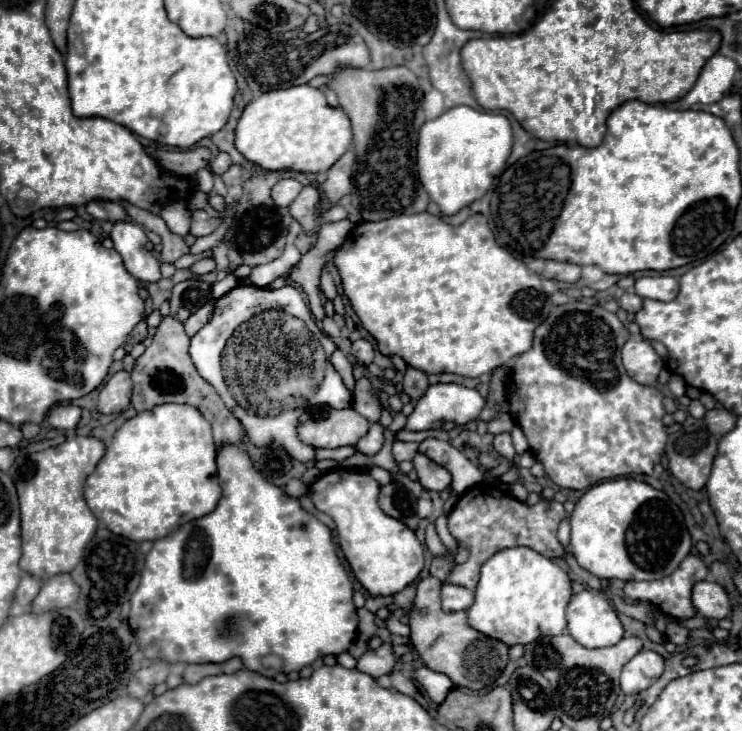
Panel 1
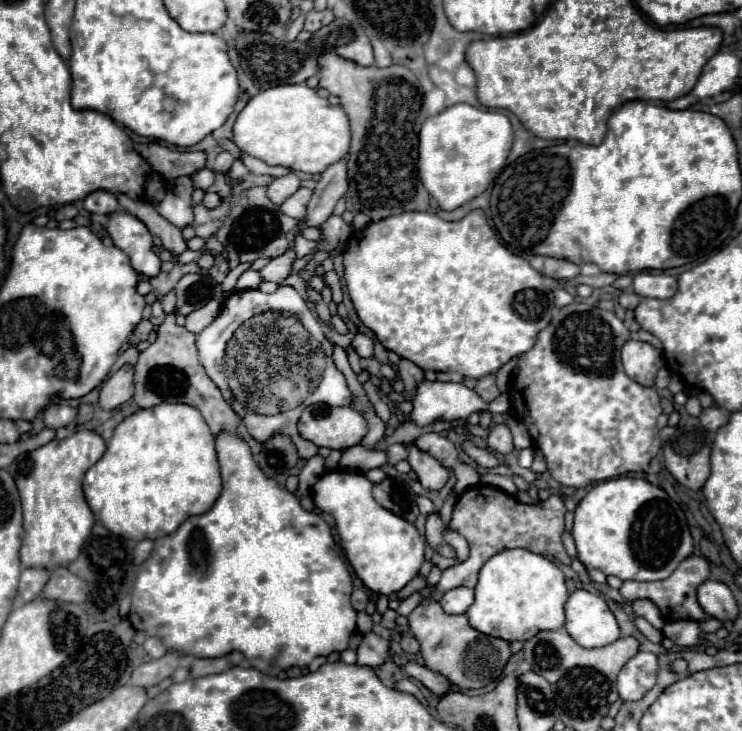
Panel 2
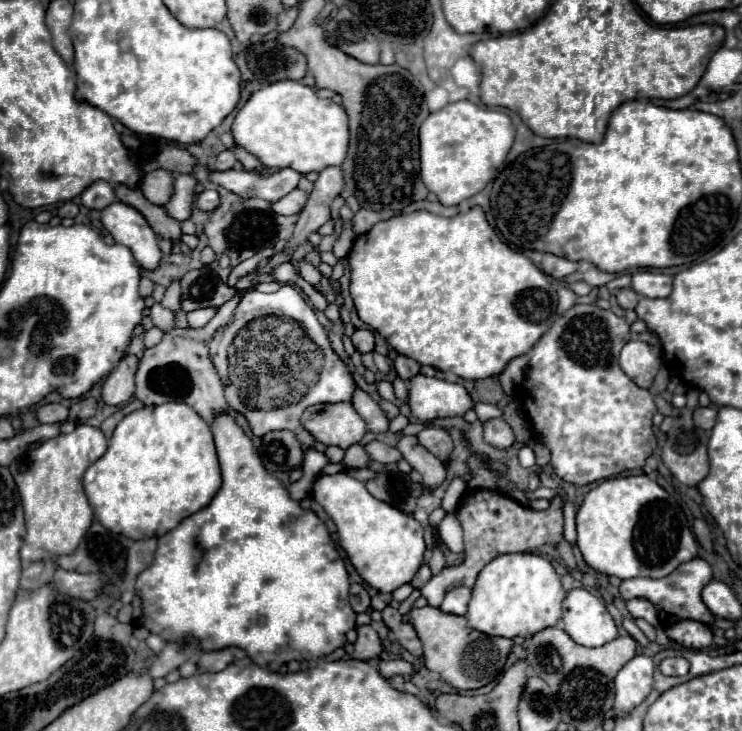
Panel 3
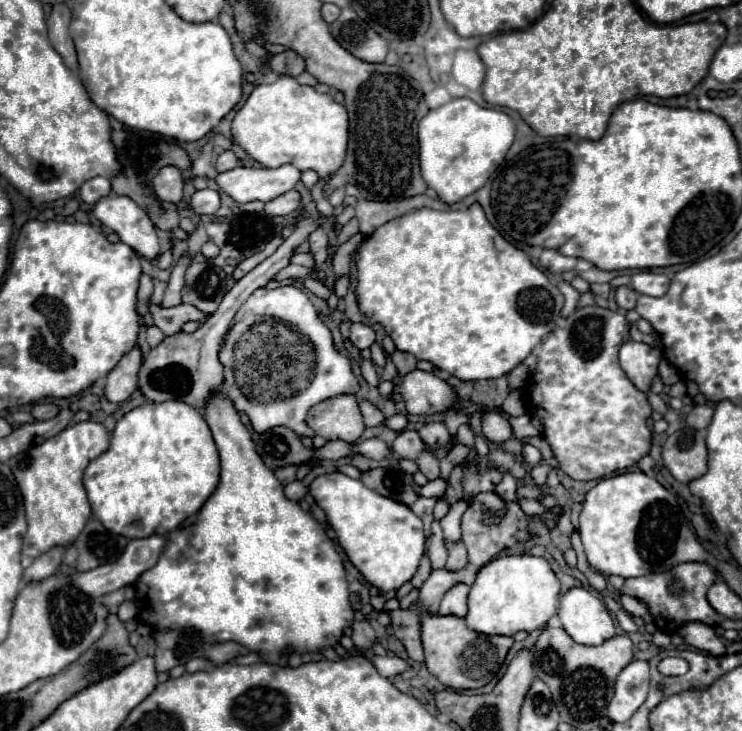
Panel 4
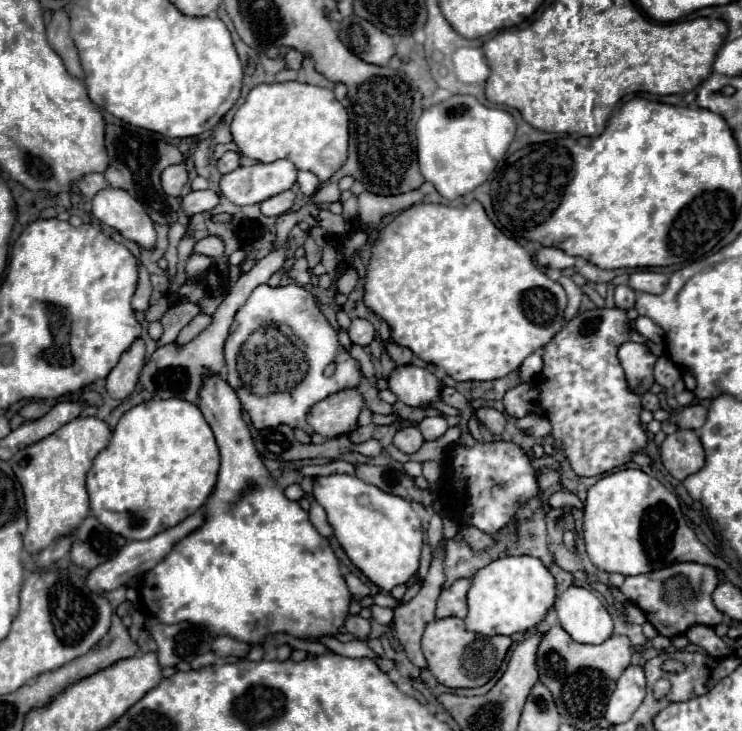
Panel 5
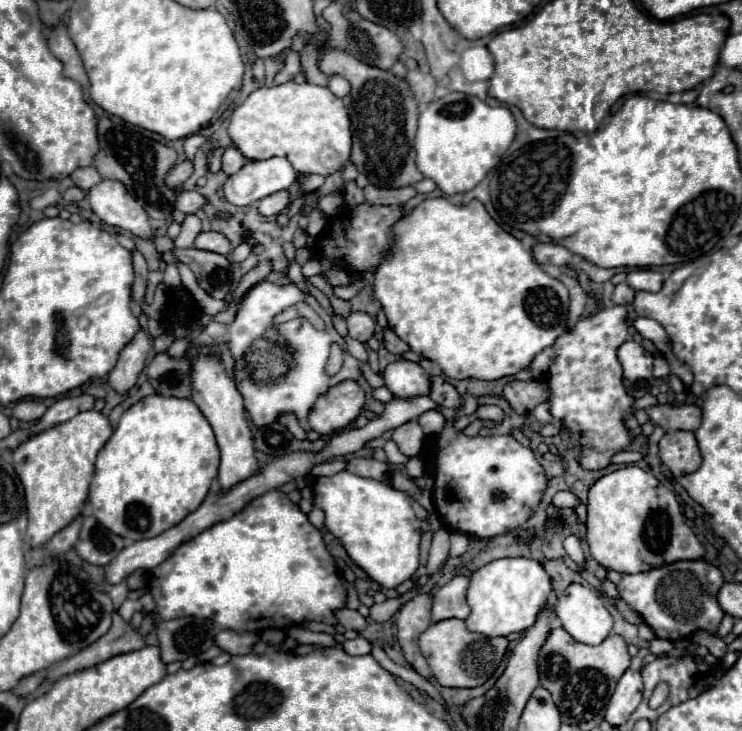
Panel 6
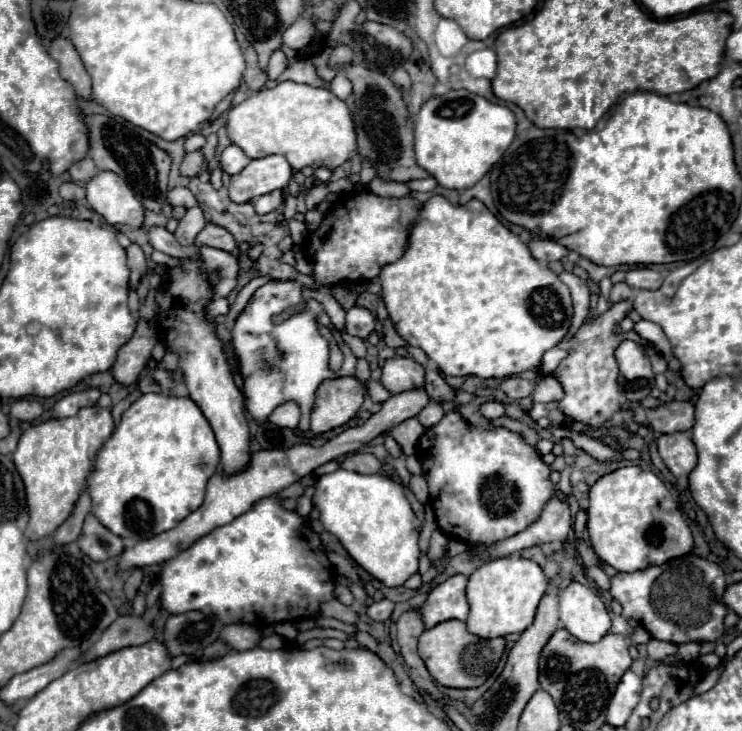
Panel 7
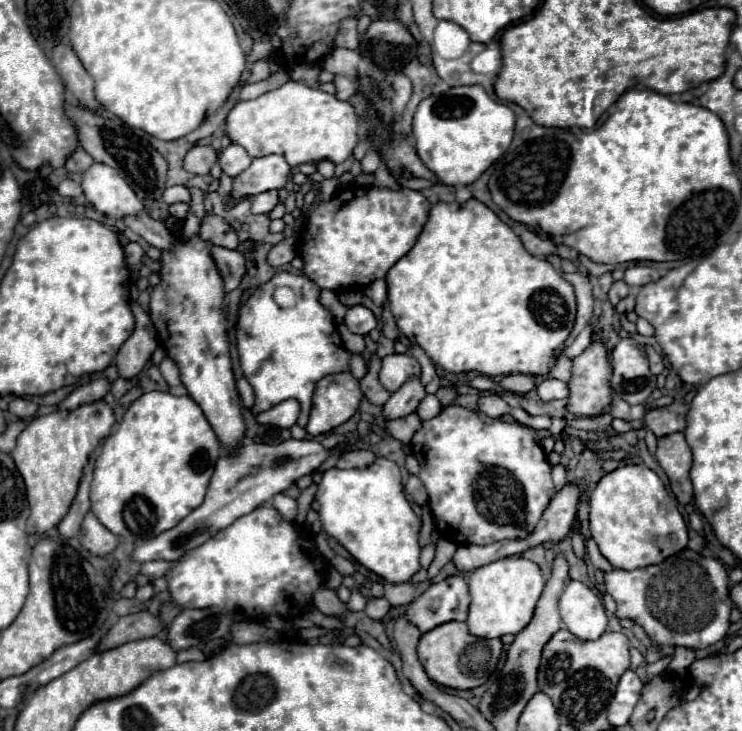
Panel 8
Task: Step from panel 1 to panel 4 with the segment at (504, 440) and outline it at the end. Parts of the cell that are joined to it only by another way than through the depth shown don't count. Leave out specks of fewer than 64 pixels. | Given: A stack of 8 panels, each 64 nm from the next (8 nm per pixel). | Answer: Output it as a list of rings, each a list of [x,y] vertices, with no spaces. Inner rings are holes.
[[[484,410],[482,412],[482,432],[488,440],[500,444],[512,436],[512,426],[508,418],[504,418],[502,414],[494,410]]]

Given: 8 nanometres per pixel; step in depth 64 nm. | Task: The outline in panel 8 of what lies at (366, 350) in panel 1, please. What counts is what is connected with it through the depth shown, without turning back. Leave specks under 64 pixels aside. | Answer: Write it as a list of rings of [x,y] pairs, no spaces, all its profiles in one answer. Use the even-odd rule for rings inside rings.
[[[362,304],[348,308],[346,316],[344,316],[344,324],[350,328],[350,332],[354,334],[368,334],[372,328],[376,328],[376,318],[374,312]]]

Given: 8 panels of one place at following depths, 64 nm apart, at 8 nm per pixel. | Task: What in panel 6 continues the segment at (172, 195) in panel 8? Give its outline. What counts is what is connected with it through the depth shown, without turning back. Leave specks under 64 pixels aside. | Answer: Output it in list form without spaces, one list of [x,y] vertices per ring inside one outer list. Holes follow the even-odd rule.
[[[178,192],[176,194],[176,202],[174,202],[174,206],[178,208],[178,210],[182,210],[184,214],[192,214],[192,212],[198,212],[202,206],[206,204],[206,198],[202,196],[202,194],[198,194],[198,192]]]

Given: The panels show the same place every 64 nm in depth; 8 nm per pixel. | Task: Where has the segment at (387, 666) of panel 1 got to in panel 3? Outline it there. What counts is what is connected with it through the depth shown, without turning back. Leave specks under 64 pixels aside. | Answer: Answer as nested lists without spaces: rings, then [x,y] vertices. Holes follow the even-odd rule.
[[[356,626],[358,638],[354,642],[354,658],[360,660],[370,660],[370,658],[378,658],[382,652],[382,642],[376,634],[376,630],[372,626]]]

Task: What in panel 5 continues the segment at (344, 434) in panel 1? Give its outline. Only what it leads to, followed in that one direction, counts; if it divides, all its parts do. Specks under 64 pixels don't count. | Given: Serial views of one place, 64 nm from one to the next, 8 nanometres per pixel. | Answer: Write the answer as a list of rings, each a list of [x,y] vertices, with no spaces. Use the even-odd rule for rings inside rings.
[[[344,388],[316,402],[308,412],[308,424],[324,438],[350,434],[358,428],[356,420],[362,406],[364,398],[358,388]]]

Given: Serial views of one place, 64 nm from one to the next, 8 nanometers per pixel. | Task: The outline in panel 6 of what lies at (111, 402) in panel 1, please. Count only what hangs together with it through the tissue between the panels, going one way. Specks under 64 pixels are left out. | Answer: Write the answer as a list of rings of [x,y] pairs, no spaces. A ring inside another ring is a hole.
[[[140,330],[132,342],[128,342],[122,352],[120,358],[116,362],[116,366],[112,368],[112,372],[108,374],[108,384],[118,392],[118,394],[126,394],[138,380],[138,374],[142,372],[144,364],[146,364],[146,354],[150,350],[150,336]]]

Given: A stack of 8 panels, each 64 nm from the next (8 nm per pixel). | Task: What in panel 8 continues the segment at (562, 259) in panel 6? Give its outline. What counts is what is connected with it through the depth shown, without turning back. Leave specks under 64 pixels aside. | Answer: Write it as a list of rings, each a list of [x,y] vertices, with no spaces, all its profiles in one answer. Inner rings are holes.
[[[524,230],[520,232],[520,240],[524,244],[524,248],[534,254],[534,256],[540,256],[540,258],[546,258],[548,254],[554,254],[556,248],[552,244],[552,240],[546,240],[546,238],[540,238],[536,232],[532,230]]]

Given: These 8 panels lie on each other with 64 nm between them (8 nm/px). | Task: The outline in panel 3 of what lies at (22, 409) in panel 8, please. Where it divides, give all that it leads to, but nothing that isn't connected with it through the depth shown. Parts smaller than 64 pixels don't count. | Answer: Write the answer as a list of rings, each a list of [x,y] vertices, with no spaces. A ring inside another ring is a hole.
[[[44,404],[36,410],[36,416],[42,424],[52,424],[52,422],[64,422],[68,418],[68,408],[62,404]]]

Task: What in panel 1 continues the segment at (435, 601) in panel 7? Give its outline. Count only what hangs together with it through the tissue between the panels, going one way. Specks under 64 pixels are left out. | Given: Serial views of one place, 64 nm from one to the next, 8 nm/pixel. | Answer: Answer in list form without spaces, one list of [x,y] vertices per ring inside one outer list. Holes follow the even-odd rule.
[[[444,584],[442,586],[442,610],[444,612],[460,612],[468,610],[474,602],[474,592],[464,588],[464,586],[452,586]]]

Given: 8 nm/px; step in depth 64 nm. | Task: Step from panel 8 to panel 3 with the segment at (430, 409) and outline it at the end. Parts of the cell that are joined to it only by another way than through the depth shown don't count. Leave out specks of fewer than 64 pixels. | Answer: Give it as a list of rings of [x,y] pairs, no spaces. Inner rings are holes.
[[[424,428],[418,434],[418,442],[430,450],[438,460],[448,462],[452,454],[452,438],[444,428]]]

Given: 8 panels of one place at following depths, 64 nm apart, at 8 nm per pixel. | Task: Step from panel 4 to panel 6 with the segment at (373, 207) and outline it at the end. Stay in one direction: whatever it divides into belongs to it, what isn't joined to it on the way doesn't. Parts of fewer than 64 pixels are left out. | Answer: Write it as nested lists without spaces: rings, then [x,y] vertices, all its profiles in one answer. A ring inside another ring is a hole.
[[[368,184],[364,188],[364,200],[370,204],[406,204],[412,196],[416,196],[416,190],[412,186],[408,188],[376,188],[374,184]]]

